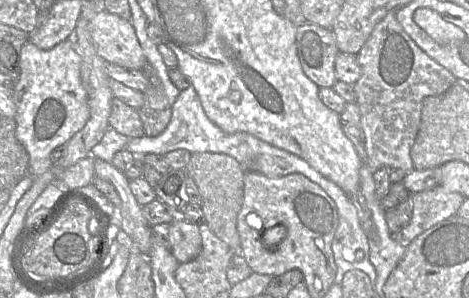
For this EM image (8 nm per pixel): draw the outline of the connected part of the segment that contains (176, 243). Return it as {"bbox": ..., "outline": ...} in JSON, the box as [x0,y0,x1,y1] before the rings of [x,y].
{"bbox":[169,217,202,264],"outline":[[[176,217],[169,225],[169,242],[179,264],[194,260],[202,250],[199,226]]]}

